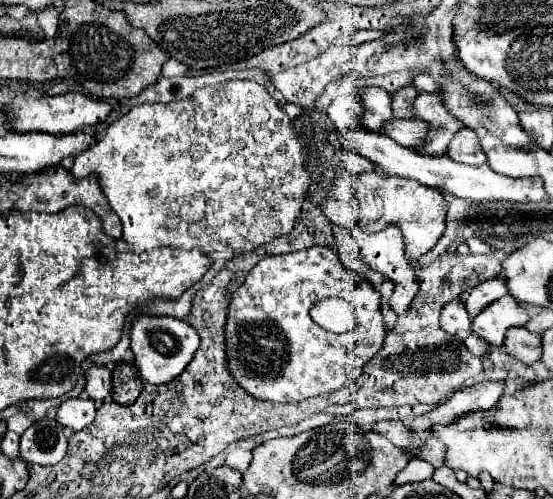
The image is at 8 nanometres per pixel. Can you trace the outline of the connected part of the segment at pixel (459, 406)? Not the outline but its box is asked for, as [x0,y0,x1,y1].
[409,382,503,430]

